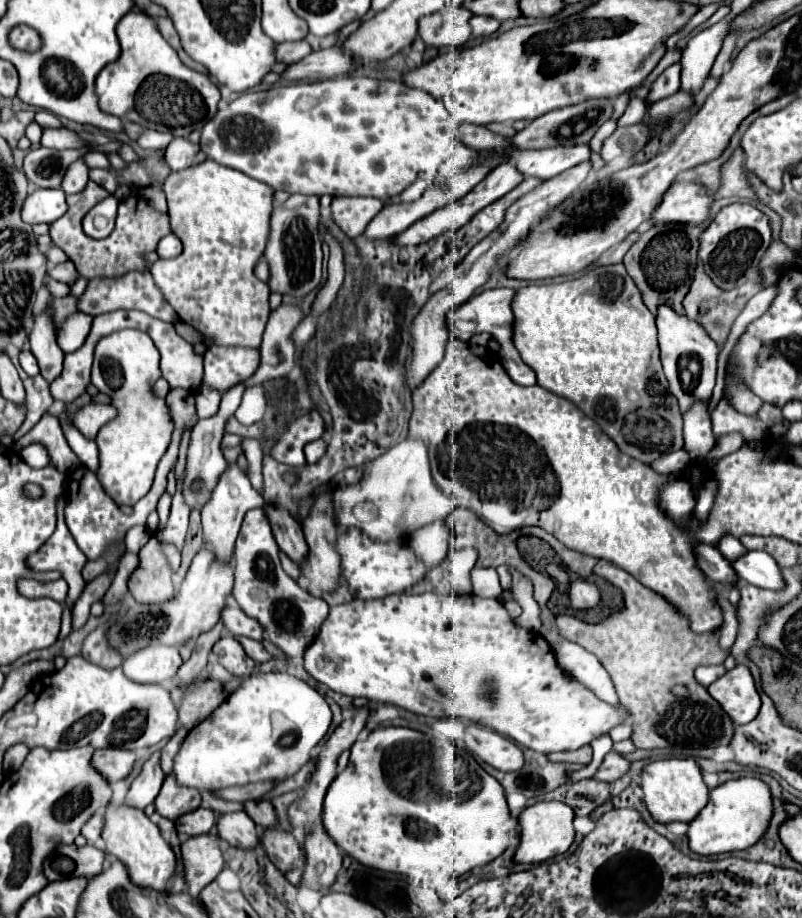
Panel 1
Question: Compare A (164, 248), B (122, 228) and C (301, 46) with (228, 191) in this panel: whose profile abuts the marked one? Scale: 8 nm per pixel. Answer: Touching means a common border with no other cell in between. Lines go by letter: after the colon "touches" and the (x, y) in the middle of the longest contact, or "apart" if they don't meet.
A: touches (180, 252)
B: touches (169, 222)
C: apart

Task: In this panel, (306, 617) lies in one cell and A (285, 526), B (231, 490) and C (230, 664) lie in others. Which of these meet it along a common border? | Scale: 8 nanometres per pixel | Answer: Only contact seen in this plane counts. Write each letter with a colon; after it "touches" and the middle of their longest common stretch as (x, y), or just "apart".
A: touches (272, 528)
B: touches (241, 525)
C: apart

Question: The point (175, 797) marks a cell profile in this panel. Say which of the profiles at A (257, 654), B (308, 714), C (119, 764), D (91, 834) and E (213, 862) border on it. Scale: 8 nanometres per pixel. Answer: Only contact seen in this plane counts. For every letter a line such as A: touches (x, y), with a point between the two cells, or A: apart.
A: apart
B: touches (184, 786)
C: apart
D: apart
E: apart

